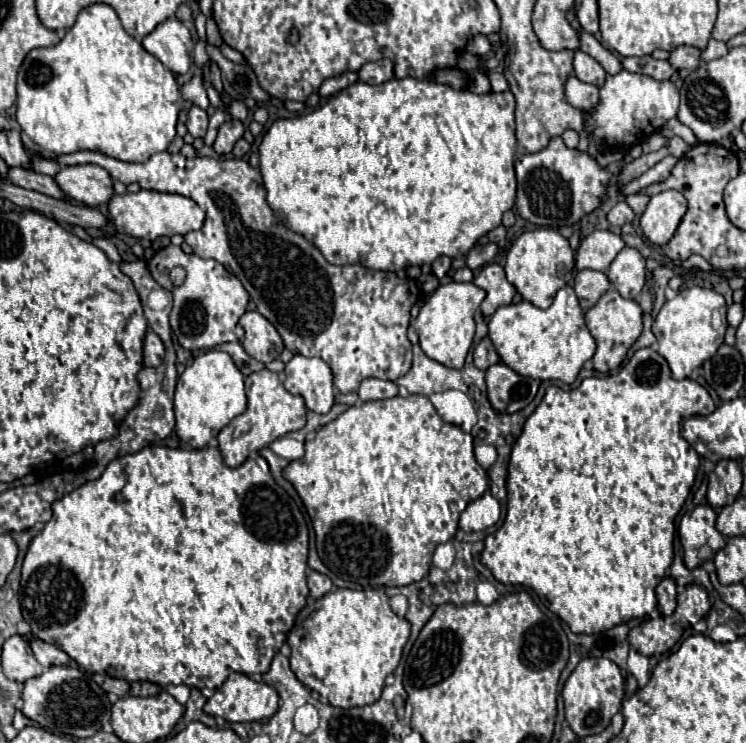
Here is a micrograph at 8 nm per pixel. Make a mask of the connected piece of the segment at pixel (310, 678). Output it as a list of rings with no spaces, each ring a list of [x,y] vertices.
[[[338,588],[326,593],[322,599],[306,605],[294,629],[288,635],[288,645],[292,649],[290,667],[300,683],[320,693],[320,697],[328,699],[332,707],[362,707],[376,703],[382,695],[384,681],[402,659],[402,649],[410,637],[410,623],[400,619],[388,603],[388,595],[382,589],[352,590]]]

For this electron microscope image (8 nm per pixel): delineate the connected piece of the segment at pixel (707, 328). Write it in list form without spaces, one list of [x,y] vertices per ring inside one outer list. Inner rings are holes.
[[[704,287],[680,289],[672,301],[666,301],[654,319],[654,335],[658,339],[658,353],[668,361],[672,377],[686,379],[690,373],[712,359],[718,347],[724,343],[726,333],[726,301],[720,293]],[[714,311],[720,311],[720,323],[714,325]]]

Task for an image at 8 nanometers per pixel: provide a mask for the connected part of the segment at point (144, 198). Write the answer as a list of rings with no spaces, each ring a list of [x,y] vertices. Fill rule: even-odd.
[[[140,189],[138,193],[126,193],[122,197],[114,195],[108,203],[108,209],[110,209],[110,219],[114,219],[116,231],[148,241],[154,241],[162,235],[172,237],[176,233],[186,235],[190,231],[198,231],[206,219],[206,213],[192,199],[182,195],[146,191],[146,189]]]

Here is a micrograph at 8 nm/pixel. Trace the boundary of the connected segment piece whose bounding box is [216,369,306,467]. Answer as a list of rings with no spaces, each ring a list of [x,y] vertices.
[[[262,369],[262,371],[248,375],[246,395],[248,395],[248,409],[242,415],[234,417],[216,437],[220,443],[218,447],[222,451],[224,463],[228,467],[240,467],[252,451],[260,451],[266,445],[270,445],[274,439],[278,439],[290,431],[298,431],[306,425],[304,399],[300,395],[288,393],[284,389],[278,373]]]

